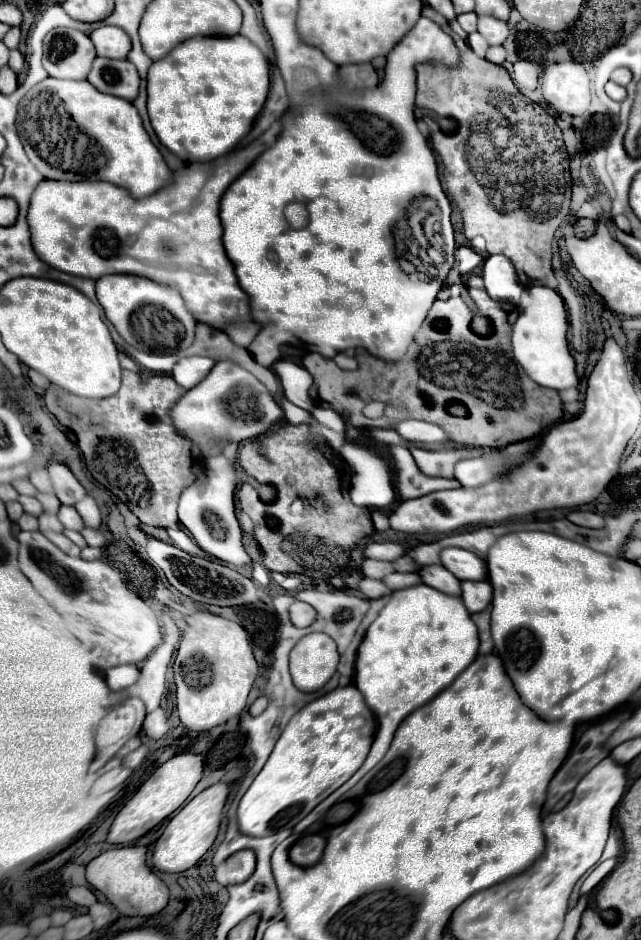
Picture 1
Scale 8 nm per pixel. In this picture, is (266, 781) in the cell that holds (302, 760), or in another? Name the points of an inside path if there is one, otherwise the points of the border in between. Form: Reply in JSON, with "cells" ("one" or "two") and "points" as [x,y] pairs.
{"cells":"one","points":[[285,771]]}

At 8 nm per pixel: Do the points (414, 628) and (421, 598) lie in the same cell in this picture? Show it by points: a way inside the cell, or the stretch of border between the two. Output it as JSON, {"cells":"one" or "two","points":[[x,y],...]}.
{"cells":"one","points":[[420,614]]}

